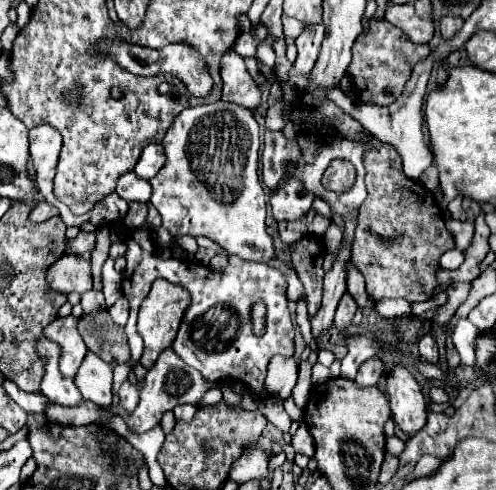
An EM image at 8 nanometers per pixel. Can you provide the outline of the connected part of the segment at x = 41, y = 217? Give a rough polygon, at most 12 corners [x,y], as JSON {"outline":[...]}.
{"outline":[[39,199],[31,211],[33,223],[43,223],[59,211]]}

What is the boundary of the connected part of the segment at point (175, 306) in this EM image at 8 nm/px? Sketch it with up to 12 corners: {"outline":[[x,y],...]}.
{"outline":[[157,279],[141,303],[141,357],[149,369],[171,345],[191,295]]}

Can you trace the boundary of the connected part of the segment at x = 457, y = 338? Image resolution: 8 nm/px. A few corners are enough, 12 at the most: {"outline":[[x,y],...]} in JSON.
{"outline":[[469,319],[453,325],[451,339],[461,363],[473,365],[479,329]]}

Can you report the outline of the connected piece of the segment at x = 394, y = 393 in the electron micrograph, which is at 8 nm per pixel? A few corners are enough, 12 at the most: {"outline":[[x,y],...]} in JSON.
{"outline":[[407,369],[387,375],[393,421],[407,437],[427,423],[425,397]]}

